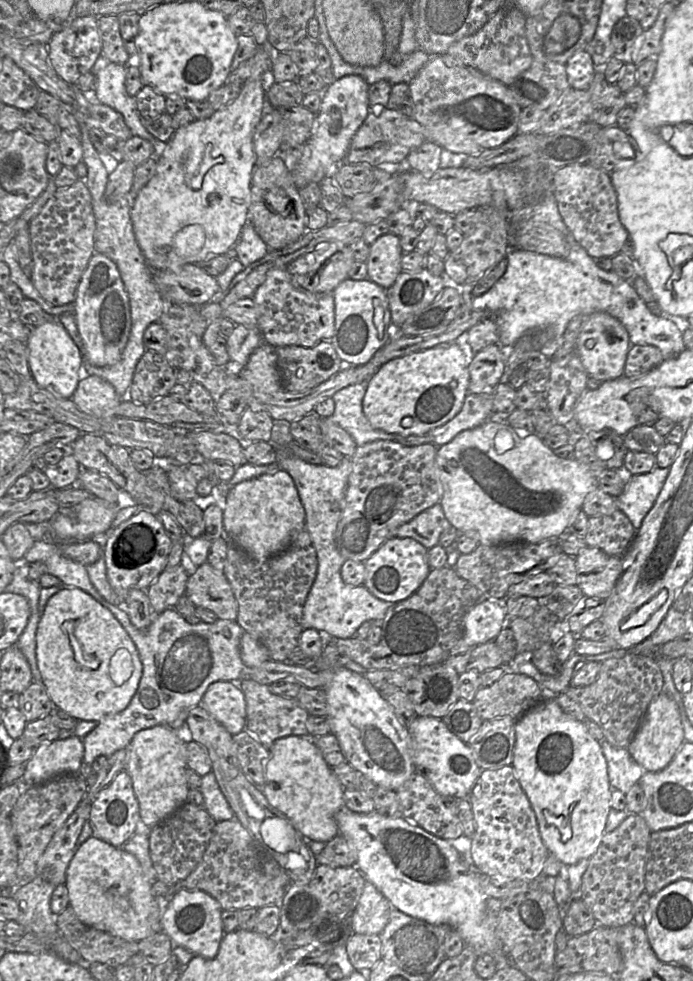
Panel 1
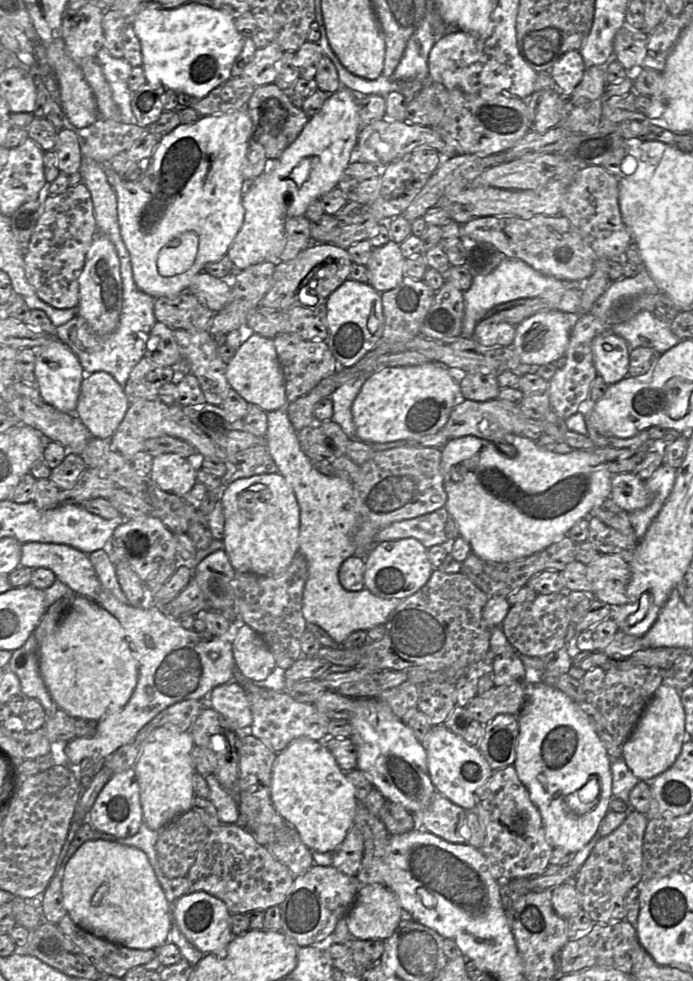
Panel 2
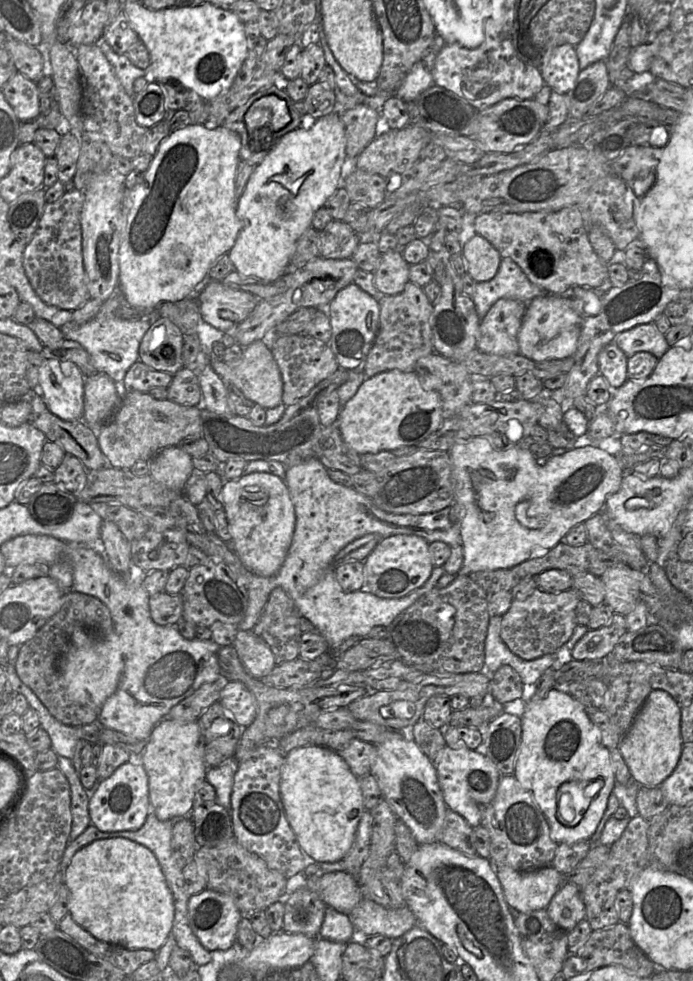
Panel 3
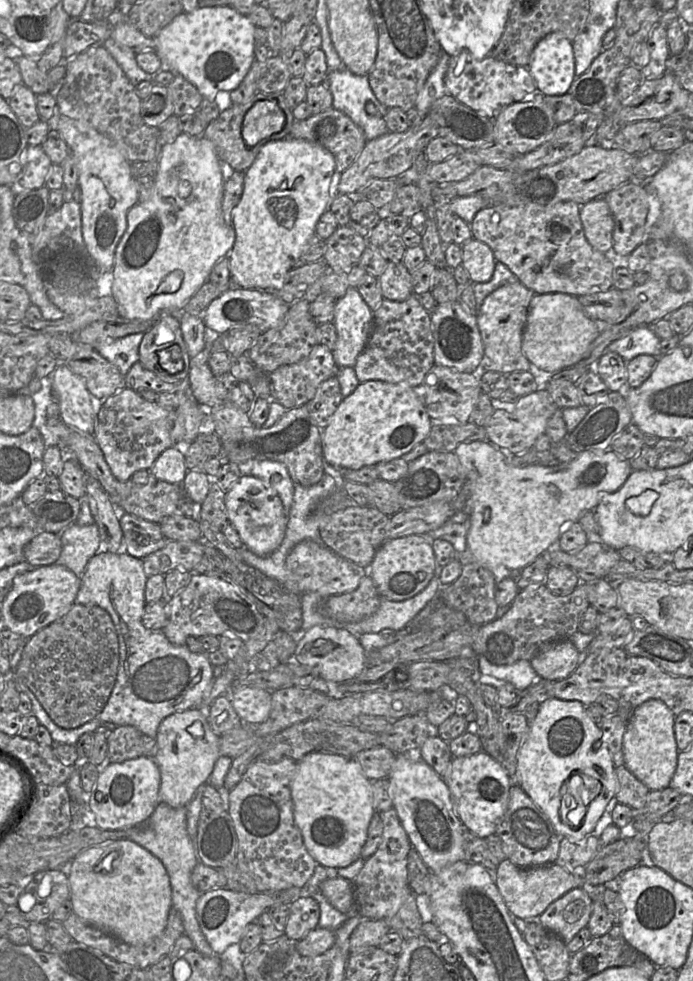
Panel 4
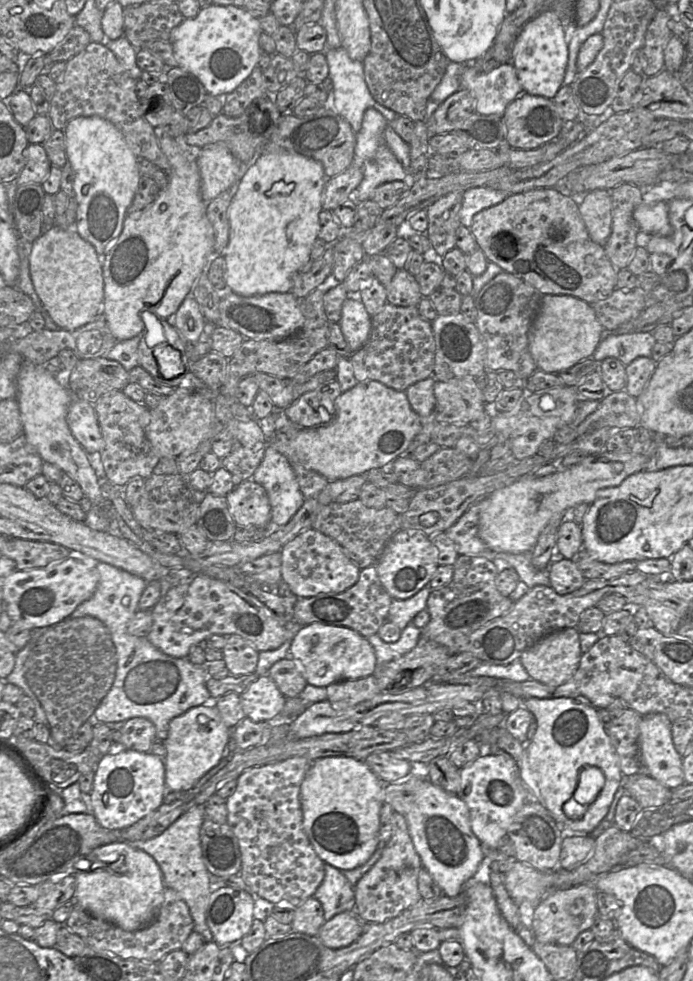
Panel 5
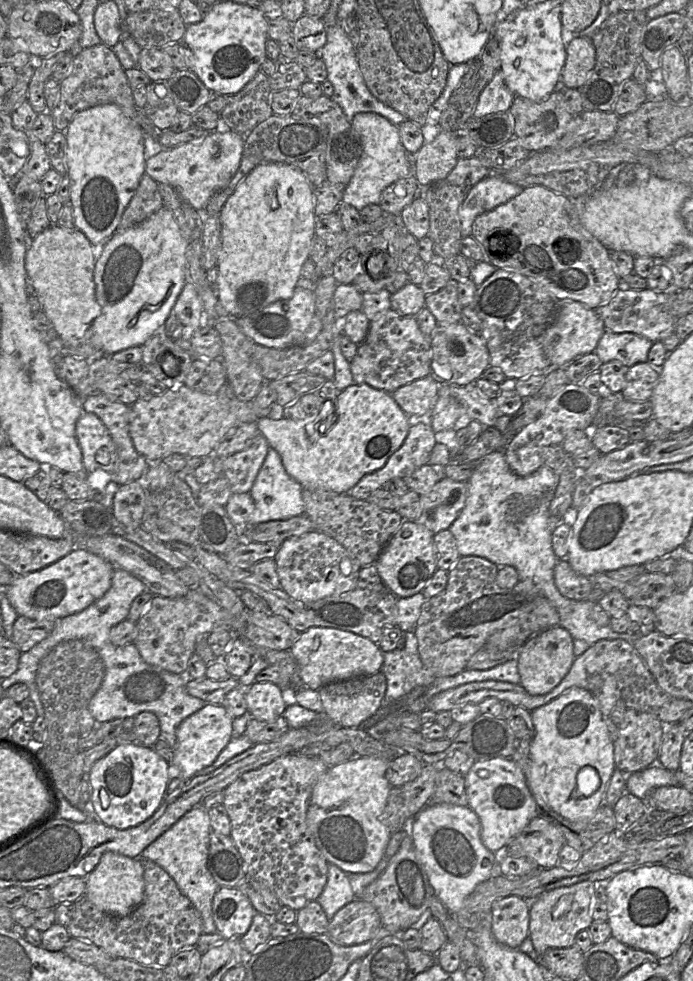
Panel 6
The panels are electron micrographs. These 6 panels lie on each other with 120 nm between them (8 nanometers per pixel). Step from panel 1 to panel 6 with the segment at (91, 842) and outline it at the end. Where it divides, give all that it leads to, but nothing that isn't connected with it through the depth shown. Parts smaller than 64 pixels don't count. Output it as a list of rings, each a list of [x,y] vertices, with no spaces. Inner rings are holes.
[[[105,852],[95,869],[86,877],[85,895],[99,910],[115,917],[126,917],[142,903],[144,887],[144,867],[140,858],[130,858],[114,852]]]

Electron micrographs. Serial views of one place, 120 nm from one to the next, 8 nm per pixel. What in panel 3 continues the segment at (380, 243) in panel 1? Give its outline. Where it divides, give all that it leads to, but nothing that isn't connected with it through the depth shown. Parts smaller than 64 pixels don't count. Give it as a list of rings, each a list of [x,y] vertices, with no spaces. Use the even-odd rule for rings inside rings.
[[[401,249],[390,250],[381,255],[374,271],[374,284],[380,295],[395,295],[403,291],[409,282],[409,267]]]

